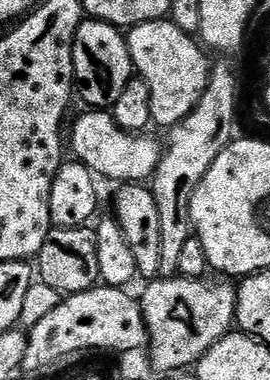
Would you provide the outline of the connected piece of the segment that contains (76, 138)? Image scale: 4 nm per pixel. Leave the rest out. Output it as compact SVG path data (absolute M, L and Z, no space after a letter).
M90 108L85 112L87 114L80 115L74 127L68 130L68 146L74 149L73 157L77 161L83 162L91 174L99 179L107 178L113 184L142 184L153 179L162 159L164 146L161 141L149 138L151 135L146 132L133 134L120 128L110 110Z

